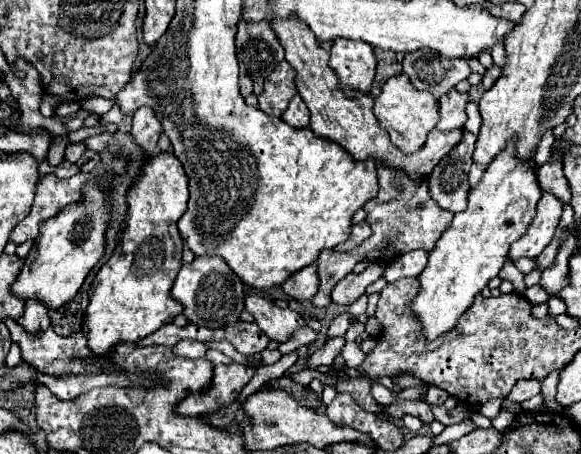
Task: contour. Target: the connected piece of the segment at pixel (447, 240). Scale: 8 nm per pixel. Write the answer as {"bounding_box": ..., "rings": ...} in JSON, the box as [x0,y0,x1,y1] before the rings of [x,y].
{"bounding_box":[411,144,541,342],"rings":[[[509,144],[487,166],[481,182],[469,192],[467,208],[455,214],[451,226],[429,252],[429,262],[419,274],[421,288],[411,302],[411,312],[421,322],[421,334],[427,342],[437,340],[455,326],[473,298],[499,274],[507,262],[511,242],[527,232],[535,216],[535,204],[541,198],[535,168],[531,160],[517,160],[515,146]]]}

